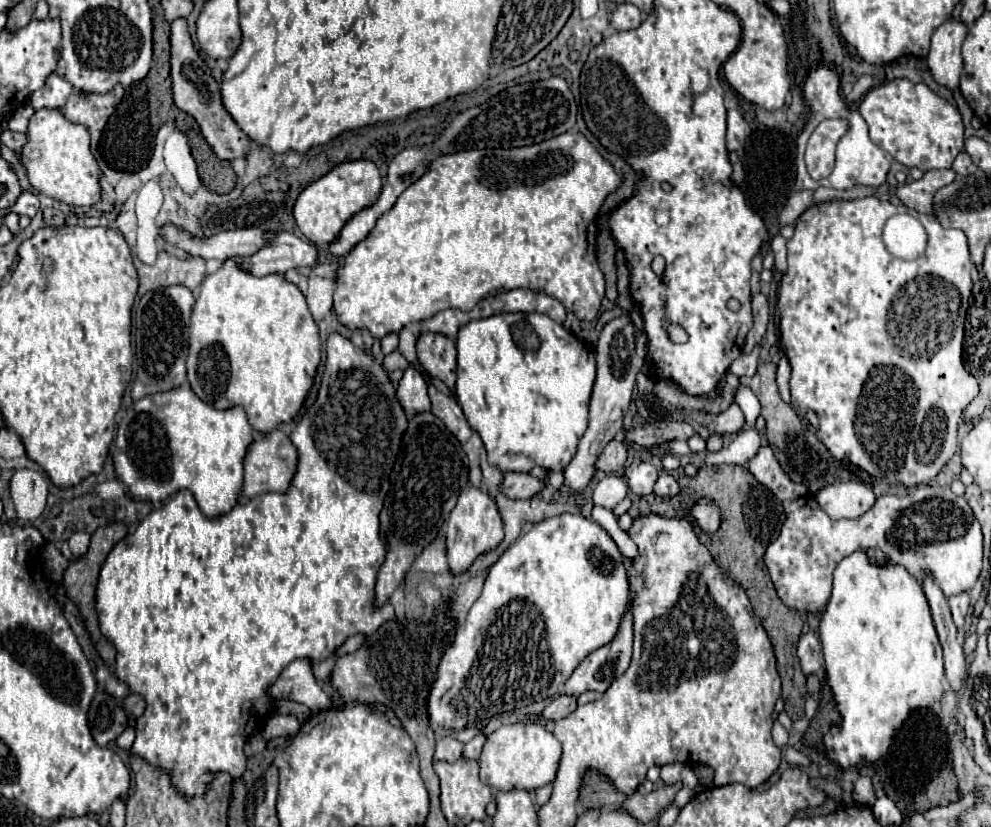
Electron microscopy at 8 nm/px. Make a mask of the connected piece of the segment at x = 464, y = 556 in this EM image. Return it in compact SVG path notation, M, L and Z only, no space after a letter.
M469 485L469 489L465 489L459 497L457 497L457 505L451 511L449 519L447 519L447 559L449 559L449 569L453 573L461 573L465 571L477 555L497 547L503 539L503 519L497 511L495 499L483 491L477 489L473 485Z

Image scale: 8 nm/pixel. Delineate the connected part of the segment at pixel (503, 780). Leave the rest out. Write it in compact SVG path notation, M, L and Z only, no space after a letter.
M533 721L503 725L491 735L487 735L485 747L479 757L481 781L489 787L495 787L495 791L509 791L511 787L535 791L555 779L559 759L561 759L561 743L543 725Z

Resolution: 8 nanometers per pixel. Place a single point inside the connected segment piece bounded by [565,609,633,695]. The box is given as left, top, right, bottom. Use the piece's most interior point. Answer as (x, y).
(599, 669)

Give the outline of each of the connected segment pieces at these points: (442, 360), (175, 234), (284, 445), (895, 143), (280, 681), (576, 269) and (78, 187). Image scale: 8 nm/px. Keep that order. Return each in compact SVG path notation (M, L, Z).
M421 333L417 337L417 357L423 369L439 377L449 389L455 387L455 343L441 333Z
M171 225L159 229L159 233L163 235L165 241L173 243L185 253L201 255L209 263L213 260L213 267L207 265L210 273L217 271L229 257L247 257L257 253L257 249L265 245L265 241L271 241L275 237L275 231L261 229L261 227L225 231L207 239L191 239L187 233L181 233Z
M279 427L271 433L265 433L263 437L253 439L253 443L247 449L247 455L243 459L243 467L245 467L245 479L243 479L243 489L241 489L241 497L257 497L261 493L267 491L287 491L289 481L295 473L295 461L297 461L297 451L291 445L291 441L287 439L287 433L281 431L285 427Z
M909 79L887 81L865 95L859 113L869 125L871 141L907 167L919 167L921 171L949 169L963 151L965 127L961 113L925 83L911 83Z
M303 659L289 663L267 693L271 699L293 699L297 703L303 703L315 713L331 709L331 699L315 683L315 677L311 673L311 663Z
M571 129L571 131L567 131L559 137L553 137L549 141L529 145L529 147L473 149L473 151L461 151L461 153L455 153L455 155L443 155L431 165L427 175L423 175L417 183L413 183L411 187L407 187L399 195L393 209L377 221L373 233L365 241L361 241L357 247L353 247L353 251L347 255L347 263L343 267L339 267L339 271L337 271L337 291L335 291L333 309L339 317L339 321L345 323L349 329L367 327L373 337L381 339L383 335L387 335L391 331L399 331L401 327L405 327L413 321L429 319L429 317L433 317L435 313L439 313L447 307L469 311L485 295L489 295L493 291L529 287L529 289L543 291L543 293L559 299L567 307L567 311L575 313L577 319L593 321L597 317L601 301L605 297L605 275L603 275L603 271L599 267L599 261L597 261L597 255L595 255L595 247L597 247L597 213L601 211L603 201L607 199L607 195L611 195L619 189L621 181L623 179L615 171L611 161L607 161L595 149L595 145L583 133L579 133L577 129Z
M39 109L29 121L27 145L21 151L21 161L29 173L31 185L53 199L67 205L95 205L101 201L101 169L89 149L89 129L71 123L59 109Z

